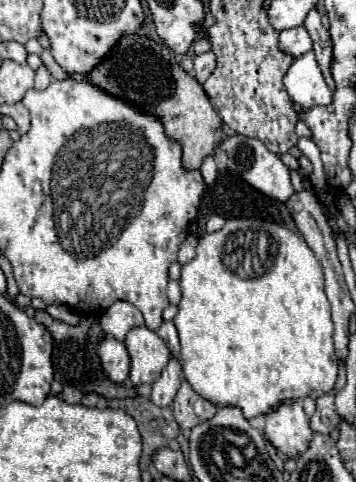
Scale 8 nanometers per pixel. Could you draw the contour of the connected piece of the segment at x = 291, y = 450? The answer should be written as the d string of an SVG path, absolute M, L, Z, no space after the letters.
M302 402L282 404L278 410L268 412L264 436L288 458L296 458L306 452L312 440L312 428Z

